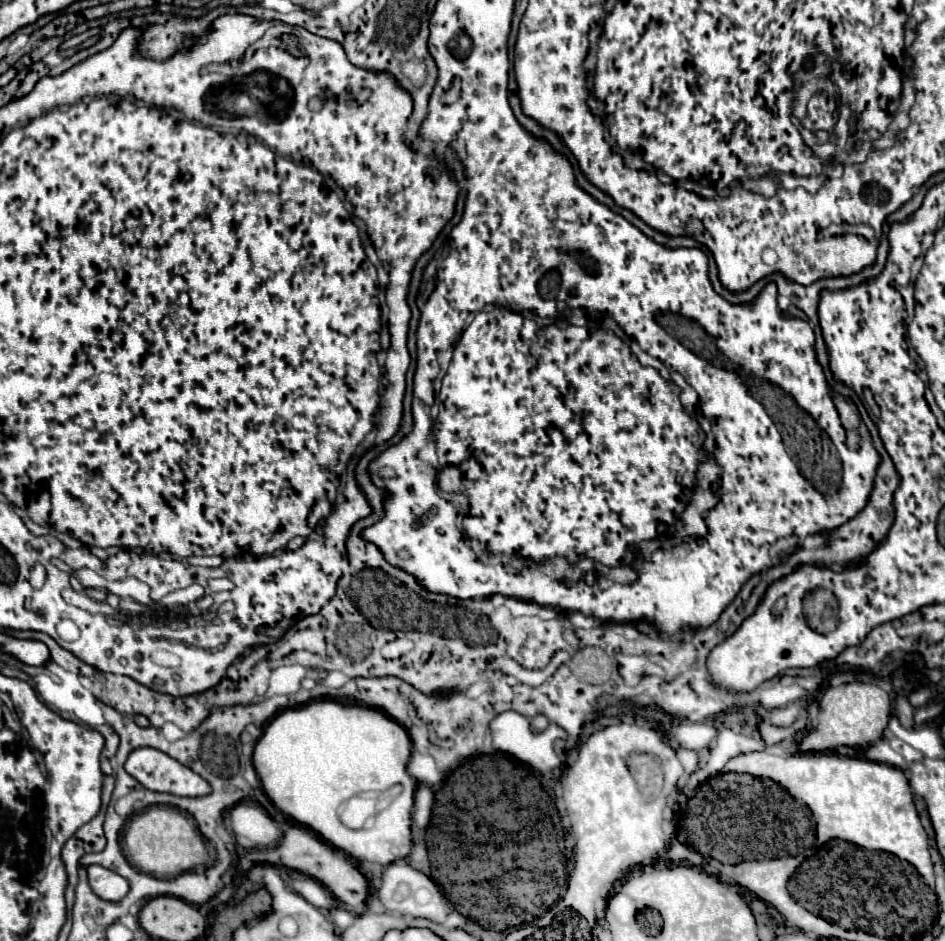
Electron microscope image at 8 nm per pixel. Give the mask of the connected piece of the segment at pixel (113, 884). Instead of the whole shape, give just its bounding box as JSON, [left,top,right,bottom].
[88,864,128,902]

